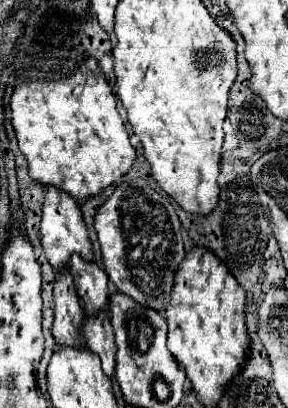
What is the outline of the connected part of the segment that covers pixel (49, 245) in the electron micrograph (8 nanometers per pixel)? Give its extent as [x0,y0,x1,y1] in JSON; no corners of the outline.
[40,187,94,273]

